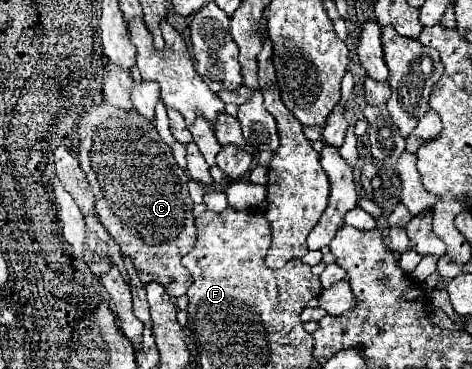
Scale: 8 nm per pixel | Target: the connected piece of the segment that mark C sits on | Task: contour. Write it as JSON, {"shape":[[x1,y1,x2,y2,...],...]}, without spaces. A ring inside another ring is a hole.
{"shape":[[97,103,89,105,85,113,81,113,81,121,77,121,77,141,81,141,81,157,79,165,85,169,83,159,89,159,87,169,97,169,99,197,111,205,109,215,99,215,105,229,119,243,121,253,129,257,139,271,139,279,143,283,155,281,167,289,171,297,183,295,191,285,189,271,181,265,183,255,187,255,197,239,195,221,193,221,193,201,187,191,187,173,175,163,171,155,171,147,165,145,151,121,145,121,137,109,117,109,117,105]]}

